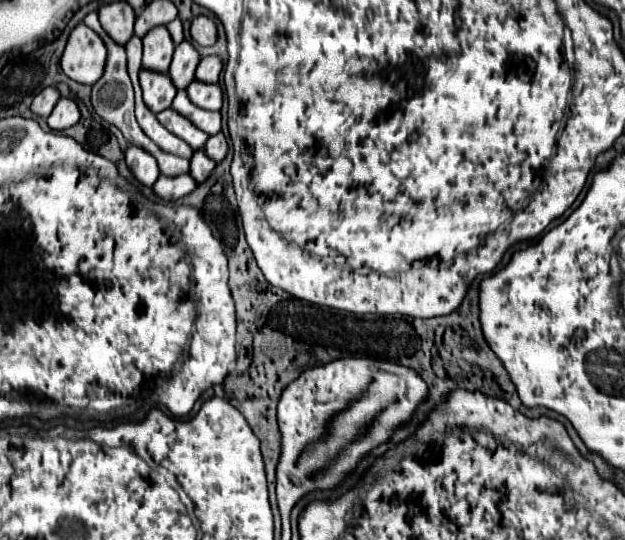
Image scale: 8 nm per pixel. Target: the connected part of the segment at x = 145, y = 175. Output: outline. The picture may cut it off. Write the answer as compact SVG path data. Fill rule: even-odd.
M134 145L128 147L126 151L126 165L130 167L132 175L144 185L144 187L152 187L154 181L158 179L158 163L154 161L154 157L148 157L146 151L142 149L134 149Z

